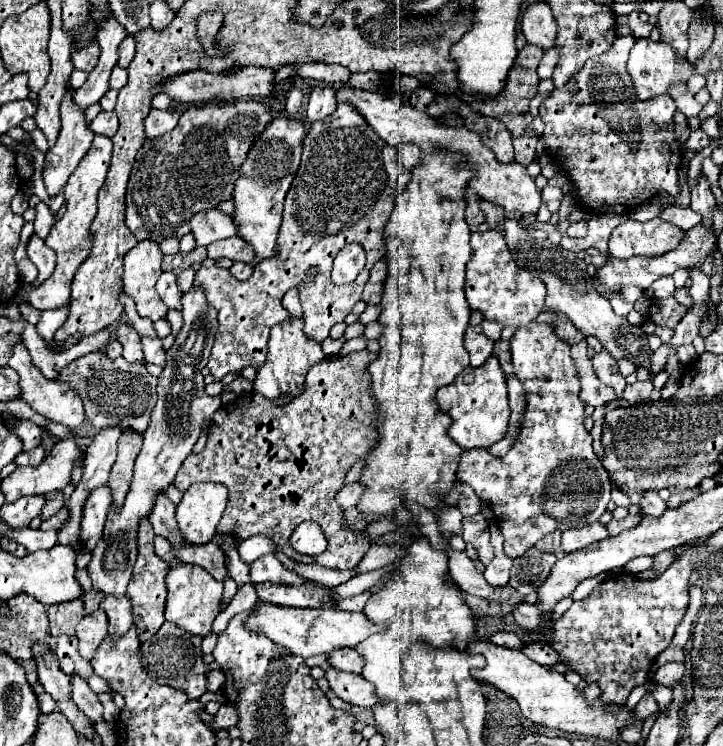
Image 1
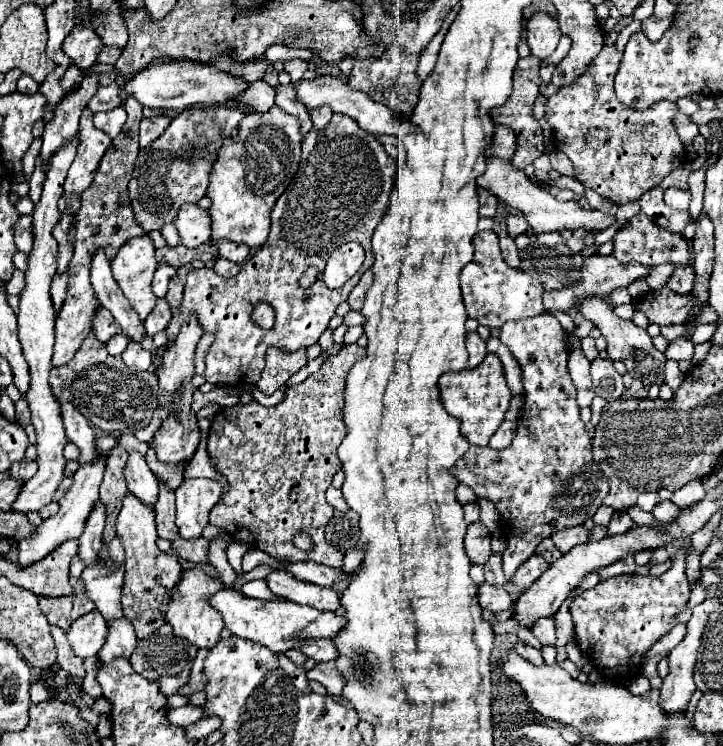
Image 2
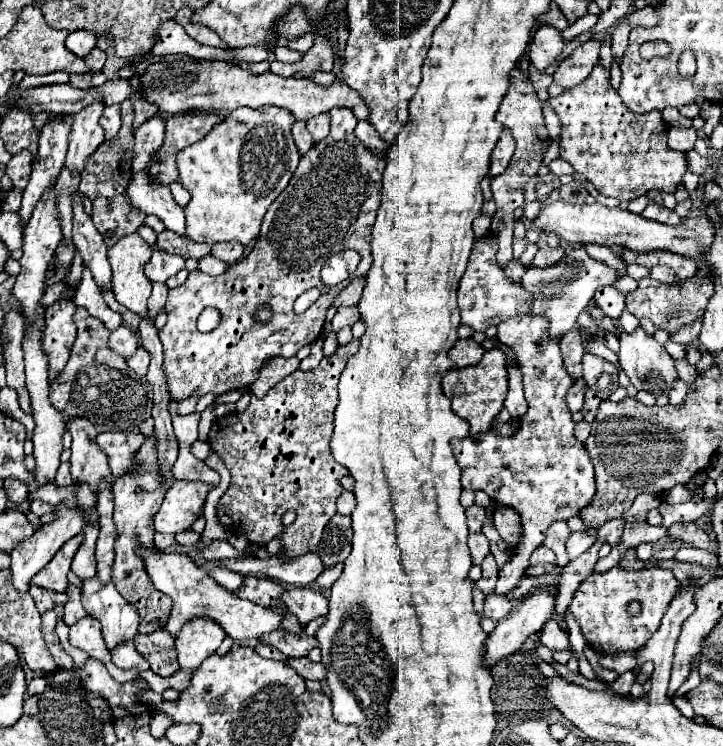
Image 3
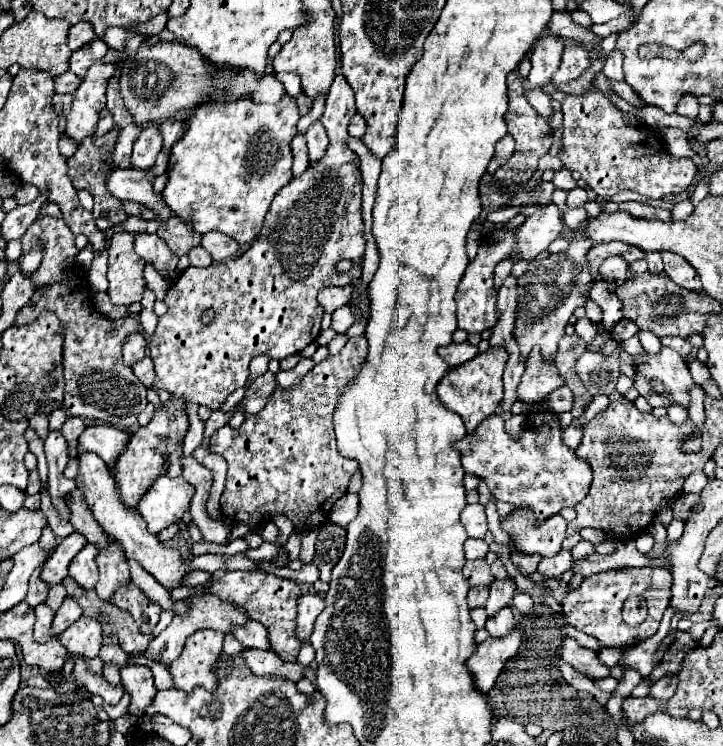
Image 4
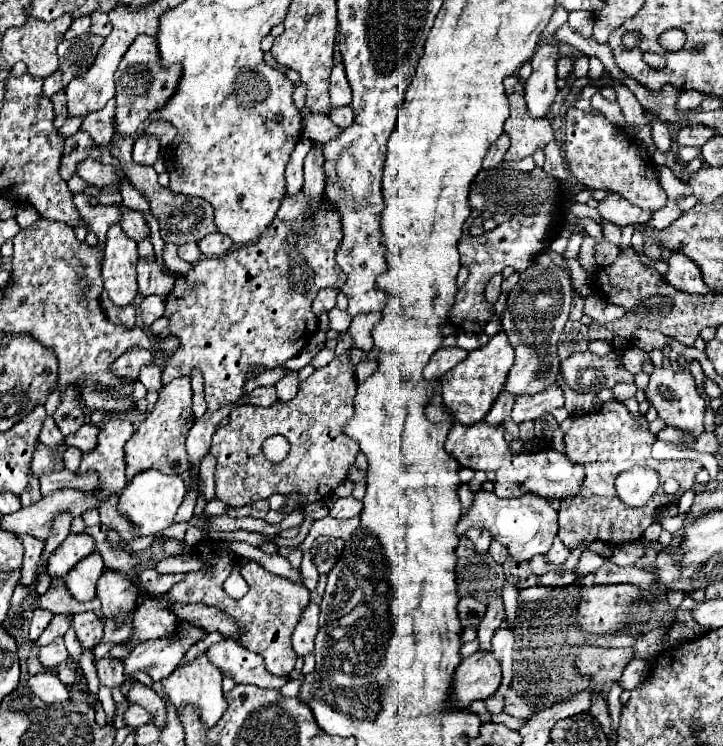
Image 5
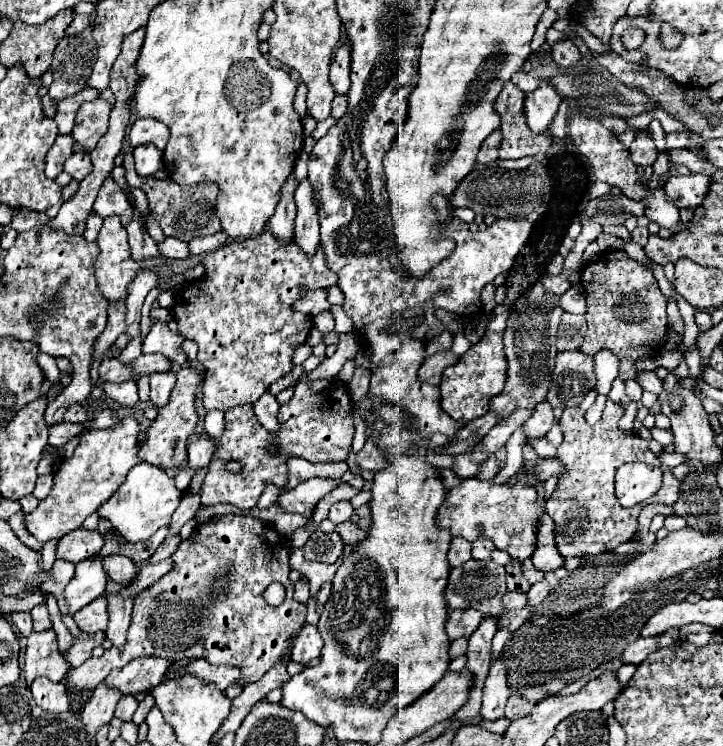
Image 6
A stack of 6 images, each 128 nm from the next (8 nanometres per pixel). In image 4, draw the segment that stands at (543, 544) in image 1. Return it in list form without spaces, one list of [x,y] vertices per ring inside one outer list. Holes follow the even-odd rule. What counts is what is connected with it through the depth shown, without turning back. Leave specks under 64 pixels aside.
[[[512,550],[510,560],[512,560],[512,564],[514,564],[522,574],[532,574],[532,572],[536,572],[536,566],[538,566],[538,562],[540,562],[540,556],[526,556],[526,554],[520,554],[520,552]]]

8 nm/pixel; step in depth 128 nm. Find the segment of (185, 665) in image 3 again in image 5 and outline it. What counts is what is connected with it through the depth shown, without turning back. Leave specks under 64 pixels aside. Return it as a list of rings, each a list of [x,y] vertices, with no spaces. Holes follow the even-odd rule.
[[[206,654],[198,656],[192,664],[184,666],[184,668],[172,672],[168,678],[164,678],[162,688],[164,688],[168,702],[174,706],[176,712],[180,712],[180,708],[186,704],[194,706],[200,712],[200,722],[204,724],[204,728],[212,728],[228,708],[224,692],[222,692],[222,674],[214,664],[208,662]]]

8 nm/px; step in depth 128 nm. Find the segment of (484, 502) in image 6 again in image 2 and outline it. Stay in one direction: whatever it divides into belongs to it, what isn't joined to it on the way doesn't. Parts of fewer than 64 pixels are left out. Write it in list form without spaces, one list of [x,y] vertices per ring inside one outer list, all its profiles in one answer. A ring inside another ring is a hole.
[[[576,526],[576,528],[562,528],[560,532],[552,534],[552,542],[560,552],[568,552],[578,544],[588,542],[588,530],[584,526]]]

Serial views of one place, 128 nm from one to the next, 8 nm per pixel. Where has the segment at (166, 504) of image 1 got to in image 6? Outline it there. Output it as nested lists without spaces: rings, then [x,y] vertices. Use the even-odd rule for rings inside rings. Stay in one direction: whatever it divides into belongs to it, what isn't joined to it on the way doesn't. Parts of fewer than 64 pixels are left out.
[[[60,422],[60,424],[50,426],[48,430],[50,430],[48,444],[60,448],[60,446],[64,446],[72,436],[84,432],[84,426],[82,426],[82,424],[72,424],[72,422]]]

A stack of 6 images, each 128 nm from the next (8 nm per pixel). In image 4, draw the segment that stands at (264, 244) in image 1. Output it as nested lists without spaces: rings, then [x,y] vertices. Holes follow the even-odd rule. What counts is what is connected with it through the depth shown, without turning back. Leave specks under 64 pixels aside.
[[[288,94],[276,104],[254,104],[250,96],[230,102],[198,104],[184,118],[184,136],[172,146],[168,162],[168,184],[162,192],[166,204],[182,216],[186,222],[194,222],[194,230],[200,234],[218,230],[240,244],[252,242],[260,230],[264,216],[272,204],[272,196],[292,180],[292,154],[290,142],[298,134],[296,124],[300,120],[296,100]]]

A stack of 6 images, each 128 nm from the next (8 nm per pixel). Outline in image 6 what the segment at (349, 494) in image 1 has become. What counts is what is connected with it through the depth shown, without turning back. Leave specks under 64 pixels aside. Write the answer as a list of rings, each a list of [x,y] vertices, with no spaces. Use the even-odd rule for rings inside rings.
[[[338,502],[338,504],[334,504],[334,506],[330,508],[328,518],[330,518],[330,522],[334,522],[334,524],[342,524],[342,522],[348,522],[352,514],[354,514],[354,508],[352,508],[350,502]]]

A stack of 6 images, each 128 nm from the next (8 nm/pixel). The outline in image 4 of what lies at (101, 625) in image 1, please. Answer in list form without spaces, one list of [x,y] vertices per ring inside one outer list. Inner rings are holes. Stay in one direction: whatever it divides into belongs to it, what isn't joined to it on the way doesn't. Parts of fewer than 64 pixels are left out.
[[[82,616],[60,636],[60,642],[70,654],[94,658],[102,646],[102,626],[94,618]],[[112,664],[103,665],[103,675],[104,678],[112,685],[121,685],[121,677],[119,668]]]

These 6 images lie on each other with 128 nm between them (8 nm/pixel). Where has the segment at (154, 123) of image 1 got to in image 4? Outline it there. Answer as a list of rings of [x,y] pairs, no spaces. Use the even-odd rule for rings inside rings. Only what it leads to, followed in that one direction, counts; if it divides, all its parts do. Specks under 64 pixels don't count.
[[[148,124],[138,140],[134,142],[134,152],[132,152],[132,168],[136,170],[146,170],[154,166],[156,154],[162,150],[162,136],[158,132],[156,124]]]

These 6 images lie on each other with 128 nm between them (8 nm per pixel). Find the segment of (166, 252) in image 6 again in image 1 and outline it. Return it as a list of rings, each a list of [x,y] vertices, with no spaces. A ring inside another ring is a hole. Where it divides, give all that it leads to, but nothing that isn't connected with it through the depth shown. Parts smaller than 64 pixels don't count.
[[[234,262],[230,268],[230,274],[238,280],[246,280],[252,276],[252,264],[244,264],[244,262]]]

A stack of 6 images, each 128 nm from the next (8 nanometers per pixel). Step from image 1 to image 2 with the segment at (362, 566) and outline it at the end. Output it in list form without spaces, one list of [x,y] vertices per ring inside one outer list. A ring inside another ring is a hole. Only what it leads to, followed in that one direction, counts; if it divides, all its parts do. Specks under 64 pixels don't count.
[[[292,562],[284,568],[288,574],[292,574],[296,580],[304,580],[310,584],[318,584],[318,586],[332,586],[338,580],[350,578],[352,574],[342,574],[340,570],[332,570],[324,564],[316,564],[316,562]]]

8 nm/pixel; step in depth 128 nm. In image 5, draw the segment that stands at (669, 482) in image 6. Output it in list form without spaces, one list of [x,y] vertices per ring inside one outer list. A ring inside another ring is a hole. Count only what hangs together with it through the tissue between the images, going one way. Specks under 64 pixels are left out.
[[[618,400],[606,402],[598,412],[572,416],[572,426],[564,434],[564,454],[576,464],[588,464],[588,476],[584,476],[584,484],[582,484],[580,492],[576,496],[572,496],[572,500],[560,500],[558,538],[564,542],[564,546],[568,550],[580,548],[580,544],[586,540],[602,540],[602,542],[614,544],[614,546],[622,546],[626,542],[640,540],[644,530],[652,524],[654,512],[660,506],[676,504],[678,498],[686,490],[692,488],[694,472],[690,472],[686,468],[690,462],[658,462],[658,460],[654,460],[650,456],[650,448],[652,448],[654,440],[656,440],[656,436],[650,434],[646,422],[640,428],[636,428],[632,424],[628,408]],[[632,466],[650,466],[650,468],[662,472],[662,484],[668,478],[674,478],[676,482],[680,482],[678,492],[666,494],[664,488],[660,486],[658,492],[652,496],[652,500],[646,506],[630,508],[630,506],[622,504],[614,490],[614,478],[618,476],[618,472],[628,470]]]

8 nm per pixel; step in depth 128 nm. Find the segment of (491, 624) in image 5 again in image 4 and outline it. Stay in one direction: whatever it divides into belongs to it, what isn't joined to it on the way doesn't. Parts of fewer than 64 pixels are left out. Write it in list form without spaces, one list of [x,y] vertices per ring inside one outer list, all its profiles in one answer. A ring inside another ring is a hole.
[[[494,580],[494,584],[490,586],[490,596],[486,602],[486,614],[494,616],[496,612],[500,612],[500,608],[508,606],[512,596],[516,592],[516,584],[514,580]]]

